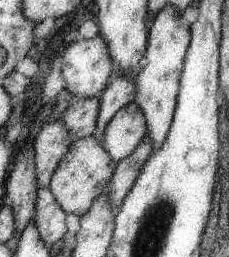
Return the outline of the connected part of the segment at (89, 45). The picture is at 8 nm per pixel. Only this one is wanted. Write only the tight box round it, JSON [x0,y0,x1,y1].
[62,35,113,99]

